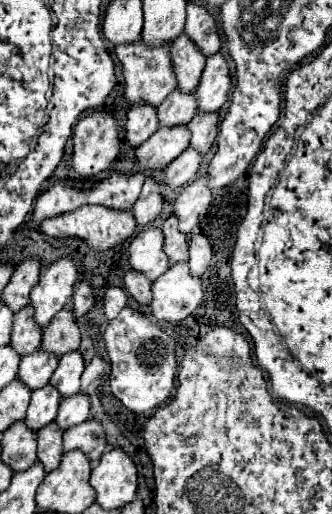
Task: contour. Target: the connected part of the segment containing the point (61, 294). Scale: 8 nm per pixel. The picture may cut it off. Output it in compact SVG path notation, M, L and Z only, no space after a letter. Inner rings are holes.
M62 256L42 270L40 282L30 294L30 304L36 310L34 318L40 326L46 326L72 300L76 282L78 266L70 256Z

